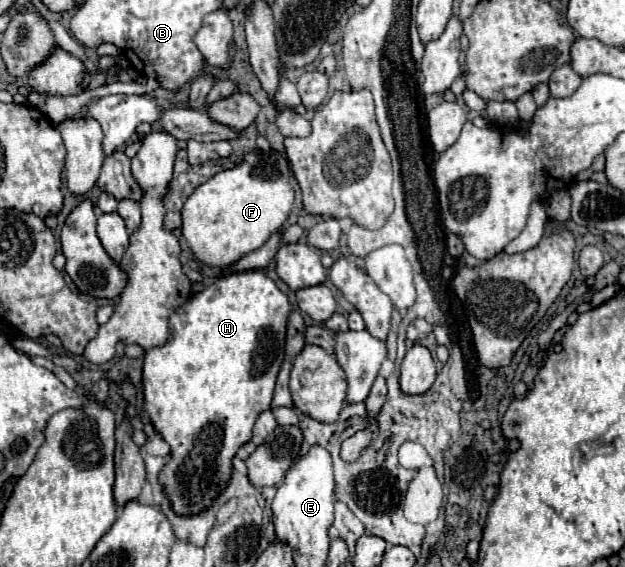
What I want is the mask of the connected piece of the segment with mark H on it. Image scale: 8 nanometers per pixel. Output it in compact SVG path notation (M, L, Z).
M243 271L243 273L231 273L225 277L219 277L217 281L213 281L211 285L207 285L203 291L191 295L191 299L181 305L169 321L171 327L171 335L167 339L167 343L163 347L153 347L149 351L145 351L145 363L143 363L143 411L149 415L155 431L163 437L163 441L167 445L171 445L171 453L169 453L169 461L165 463L165 467L159 473L159 483L163 485L163 493L167 495L171 509L177 515L199 515L203 511L207 511L213 505L213 499L217 499L229 485L231 481L231 473L233 473L233 457L237 453L237 449L243 443L251 441L251 429L257 421L257 417L271 409L271 399L273 399L273 389L275 389L275 379L279 373L279 367L283 363L285 357L285 325L287 325L287 315L291 311L291 303L287 301L287 295L283 295L277 285L263 275L261 271Z

